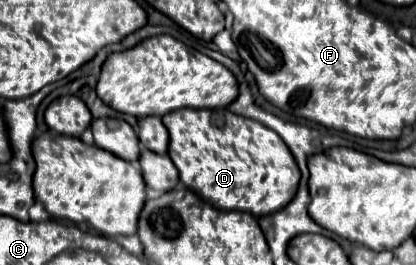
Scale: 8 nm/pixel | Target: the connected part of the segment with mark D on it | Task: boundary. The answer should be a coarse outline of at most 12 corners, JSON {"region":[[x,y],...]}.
{"region":[[227,108],[161,120],[181,182],[253,216],[293,198],[301,172],[257,120]]}

